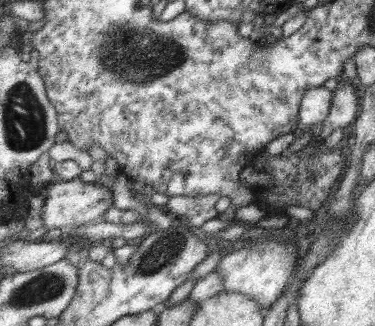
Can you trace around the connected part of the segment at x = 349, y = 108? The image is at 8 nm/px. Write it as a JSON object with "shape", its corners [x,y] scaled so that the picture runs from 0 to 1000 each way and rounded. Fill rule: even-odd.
{"shape":[[[901,242],[899,267],[885,279],[885,304],[880,331],[867,368],[856,377],[859,396],[851,420],[867,420],[891,399],[917,393],[936,371],[947,368],[947,347],[952,347],[952,322],[957,310],[947,291],[947,267],[912,242]]]}

